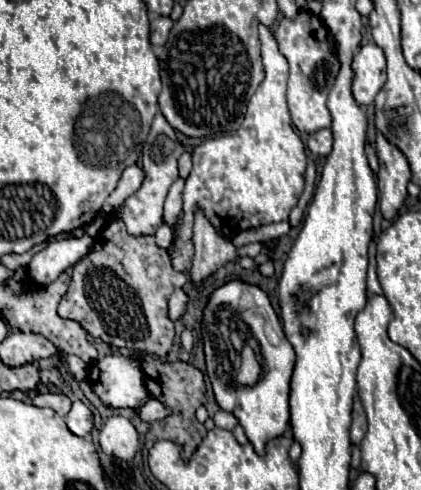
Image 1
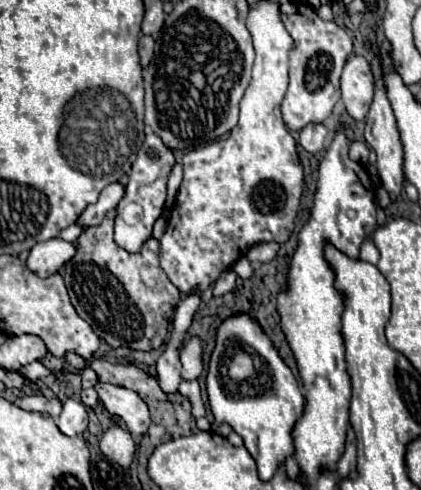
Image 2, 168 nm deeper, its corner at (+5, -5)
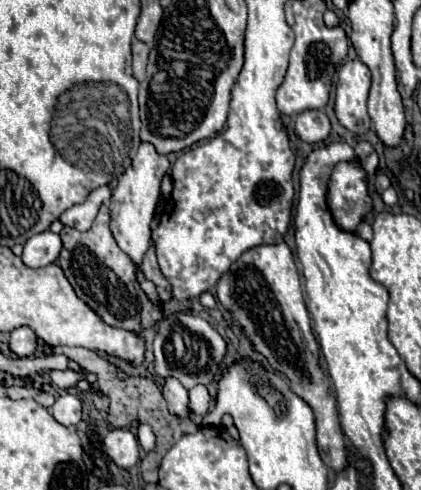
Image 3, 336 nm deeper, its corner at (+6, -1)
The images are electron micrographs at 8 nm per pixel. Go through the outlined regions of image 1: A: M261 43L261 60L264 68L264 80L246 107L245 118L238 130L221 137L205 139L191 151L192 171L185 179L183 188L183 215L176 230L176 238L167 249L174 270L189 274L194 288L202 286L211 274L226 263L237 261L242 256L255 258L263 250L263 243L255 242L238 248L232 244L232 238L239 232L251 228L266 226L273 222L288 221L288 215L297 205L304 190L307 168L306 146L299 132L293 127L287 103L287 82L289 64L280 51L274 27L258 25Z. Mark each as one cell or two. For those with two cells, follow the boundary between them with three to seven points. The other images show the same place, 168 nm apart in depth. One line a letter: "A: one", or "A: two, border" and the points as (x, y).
A: two, border (231, 240), (216, 230), (199, 211), (194, 216), (192, 226), (194, 255), (189, 274)

